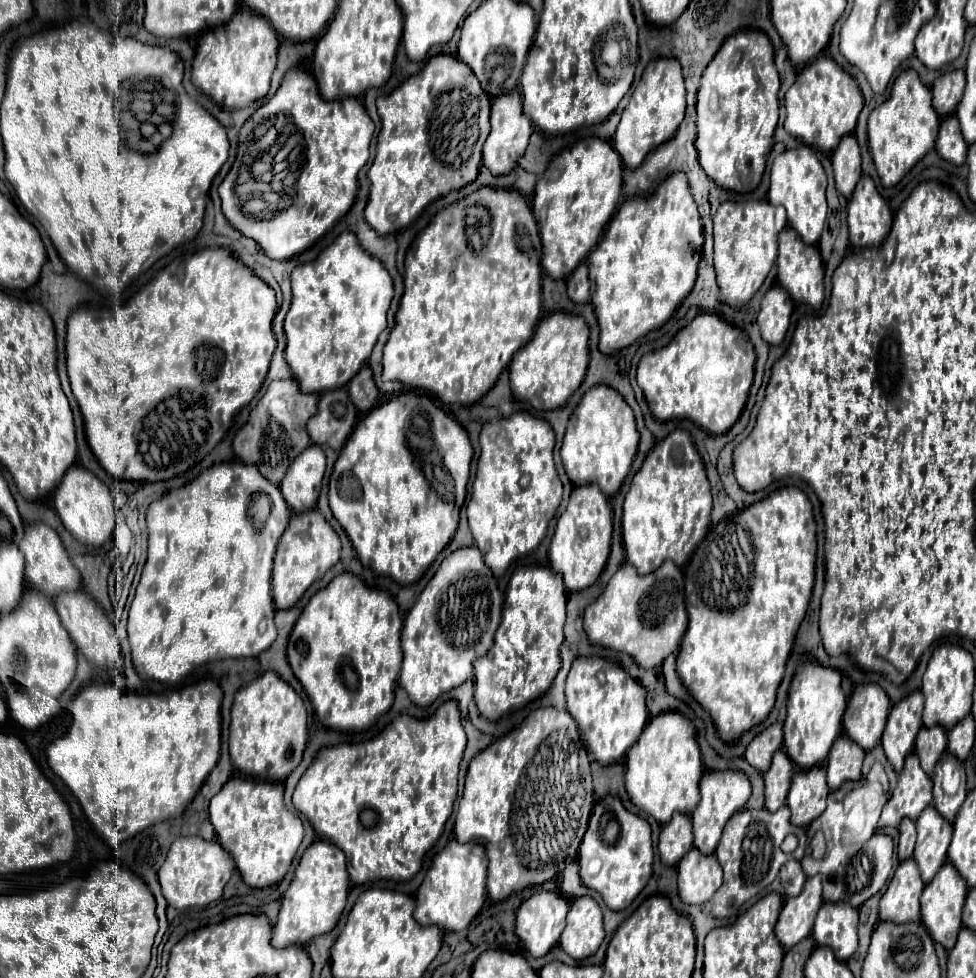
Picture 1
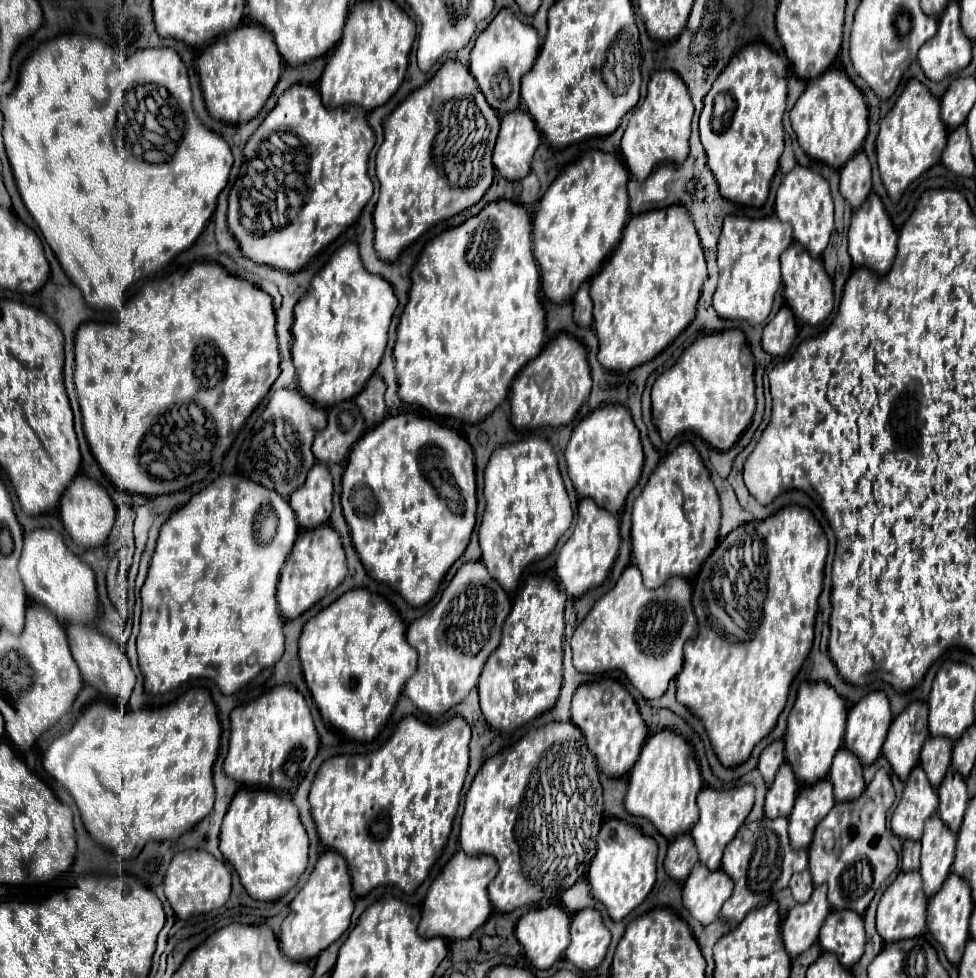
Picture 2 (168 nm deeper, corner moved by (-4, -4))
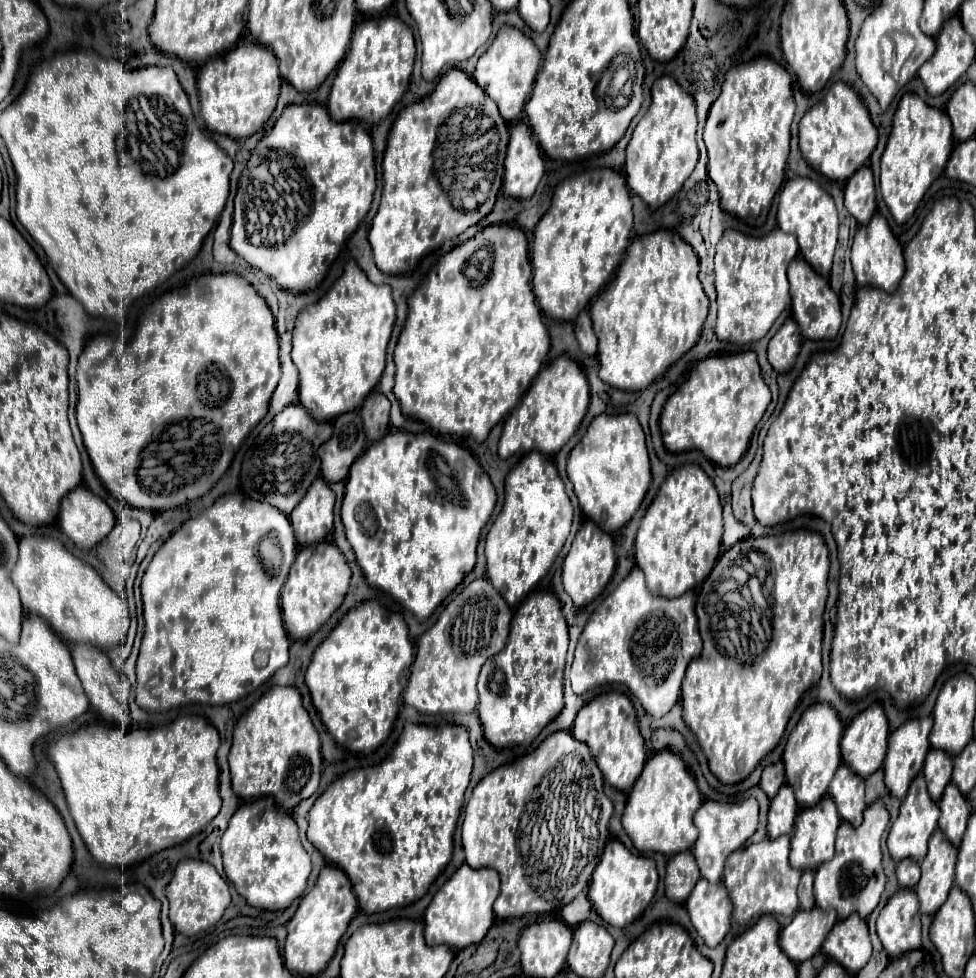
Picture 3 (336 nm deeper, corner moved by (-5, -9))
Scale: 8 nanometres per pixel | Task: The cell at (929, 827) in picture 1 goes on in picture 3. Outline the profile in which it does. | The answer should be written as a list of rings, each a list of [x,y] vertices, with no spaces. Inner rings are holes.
[[[936,830],[930,836],[928,852],[922,866],[922,878],[914,888],[920,900],[922,914],[934,914],[938,906],[946,900],[952,884],[954,884],[954,862],[956,862],[956,846],[944,836],[942,830]]]

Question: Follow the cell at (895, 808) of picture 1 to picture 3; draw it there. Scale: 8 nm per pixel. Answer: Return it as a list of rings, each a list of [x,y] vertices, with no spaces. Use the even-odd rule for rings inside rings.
[[[918,774],[918,778],[914,778],[914,782],[910,784],[910,790],[908,790],[906,798],[900,804],[900,814],[898,814],[896,822],[890,828],[890,834],[888,834],[888,840],[886,840],[890,856],[896,862],[900,862],[902,858],[916,858],[920,862],[926,856],[928,838],[936,830],[938,816],[940,816],[940,810],[932,802],[932,798],[930,798],[930,794],[926,790],[926,780],[922,778],[922,774]]]

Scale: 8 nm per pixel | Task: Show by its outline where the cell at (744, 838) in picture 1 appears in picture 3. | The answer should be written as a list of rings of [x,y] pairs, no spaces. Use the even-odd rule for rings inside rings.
[[[780,836],[776,840],[764,838],[762,842],[748,844],[736,852],[732,852],[724,866],[722,882],[730,892],[734,910],[732,918],[738,924],[750,924],[762,914],[784,914],[790,916],[798,906],[798,880],[802,870],[796,870],[788,862],[790,852],[790,836]]]

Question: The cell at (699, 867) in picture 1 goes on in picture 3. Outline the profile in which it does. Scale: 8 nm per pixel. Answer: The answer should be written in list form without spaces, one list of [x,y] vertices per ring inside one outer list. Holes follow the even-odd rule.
[[[700,878],[686,900],[686,910],[706,946],[718,946],[728,934],[732,902],[724,884],[710,884]]]

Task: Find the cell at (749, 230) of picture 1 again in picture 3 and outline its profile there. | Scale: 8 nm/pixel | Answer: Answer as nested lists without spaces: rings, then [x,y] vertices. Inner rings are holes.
[[[726,230],[718,242],[714,258],[718,320],[716,336],[734,344],[760,340],[780,312],[790,304],[786,266],[796,258],[798,242],[782,230],[772,230],[764,236],[748,236],[738,230]]]

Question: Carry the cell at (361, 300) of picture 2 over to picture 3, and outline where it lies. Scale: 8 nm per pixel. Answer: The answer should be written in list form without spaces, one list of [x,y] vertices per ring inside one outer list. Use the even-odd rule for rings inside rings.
[[[350,260],[344,268],[344,274],[334,282],[334,286],[312,306],[306,306],[296,318],[296,326],[292,332],[292,362],[300,372],[300,404],[308,410],[308,414],[318,422],[328,422],[338,414],[356,410],[362,406],[366,394],[376,388],[386,360],[386,346],[392,334],[392,326],[396,320],[396,306],[390,294],[390,286],[372,284],[360,266]]]

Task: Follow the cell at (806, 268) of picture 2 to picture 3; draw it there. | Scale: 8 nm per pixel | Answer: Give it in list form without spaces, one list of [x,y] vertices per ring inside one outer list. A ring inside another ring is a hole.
[[[794,258],[788,266],[788,282],[790,282],[790,294],[792,294],[792,312],[800,326],[802,336],[808,340],[834,338],[842,322],[842,312],[840,312],[840,300],[832,292],[828,280],[816,274],[804,258]]]

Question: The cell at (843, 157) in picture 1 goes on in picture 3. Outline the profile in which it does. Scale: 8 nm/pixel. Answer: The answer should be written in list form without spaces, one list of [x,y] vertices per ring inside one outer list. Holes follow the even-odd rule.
[[[860,166],[848,180],[844,190],[844,206],[860,222],[870,222],[876,210],[876,188],[874,176],[868,166]]]

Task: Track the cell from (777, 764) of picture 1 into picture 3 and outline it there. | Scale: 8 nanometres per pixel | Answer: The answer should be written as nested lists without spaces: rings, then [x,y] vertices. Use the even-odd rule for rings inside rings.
[[[784,784],[778,794],[770,800],[768,812],[768,836],[778,838],[782,834],[790,834],[794,826],[794,818],[798,812],[798,802],[794,798],[794,790]]]

